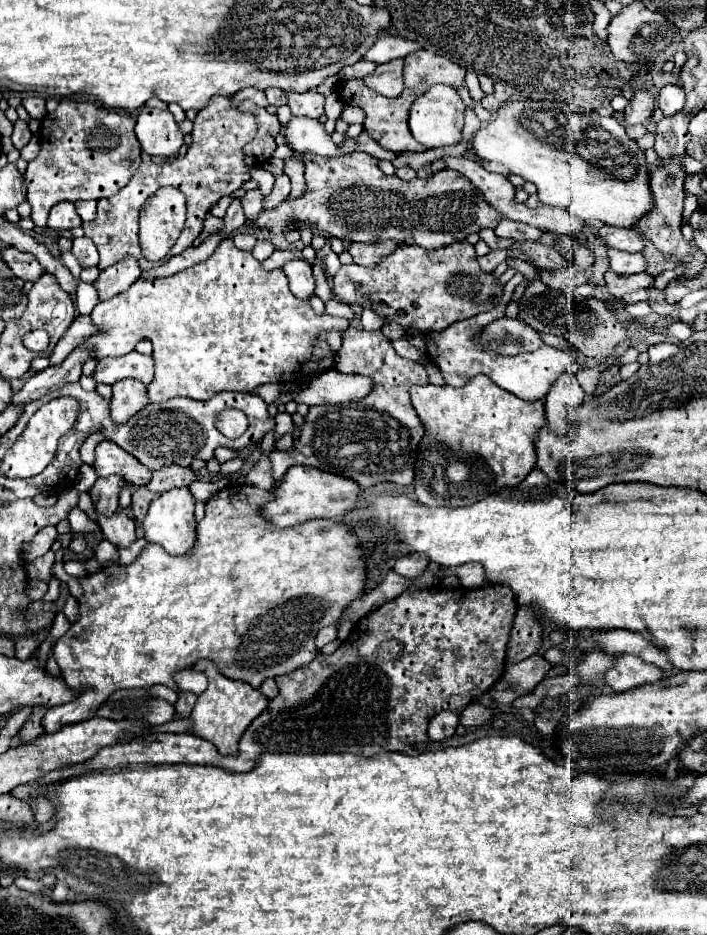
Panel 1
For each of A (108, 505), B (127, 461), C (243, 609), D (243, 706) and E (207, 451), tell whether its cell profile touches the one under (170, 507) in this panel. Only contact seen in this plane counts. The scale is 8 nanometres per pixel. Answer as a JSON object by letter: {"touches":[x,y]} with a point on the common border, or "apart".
{"A":"apart","B":"apart","C":{"touches":[183,553]},"D":"apart","E":"apart"}

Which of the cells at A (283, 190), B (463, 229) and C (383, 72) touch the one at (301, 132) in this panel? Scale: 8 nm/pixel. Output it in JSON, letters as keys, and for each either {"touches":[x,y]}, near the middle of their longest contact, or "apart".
{"A":"apart","B":{"touches":[322,155]},"C":"apart"}

